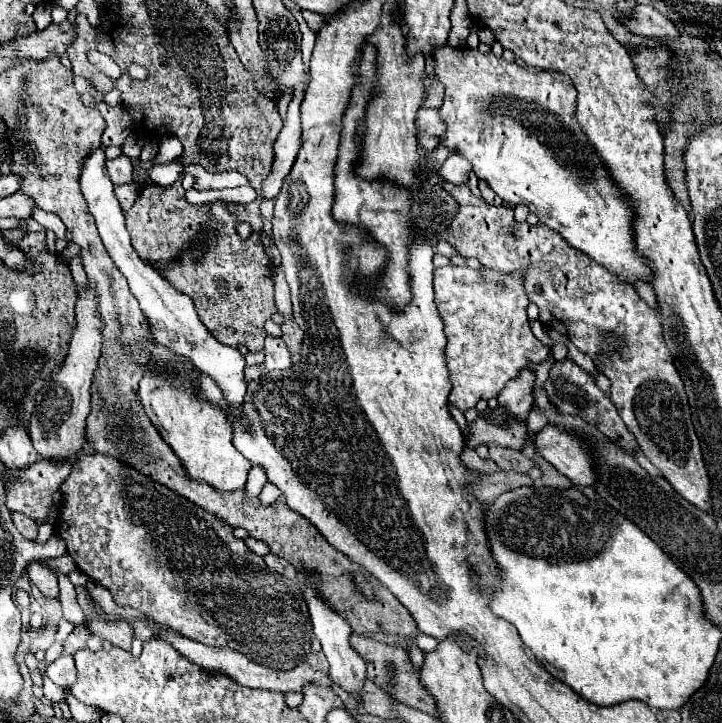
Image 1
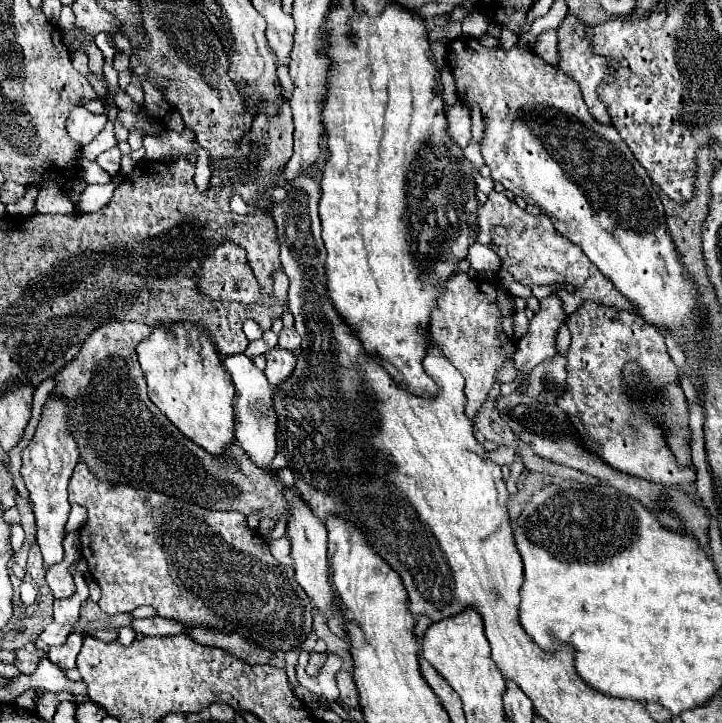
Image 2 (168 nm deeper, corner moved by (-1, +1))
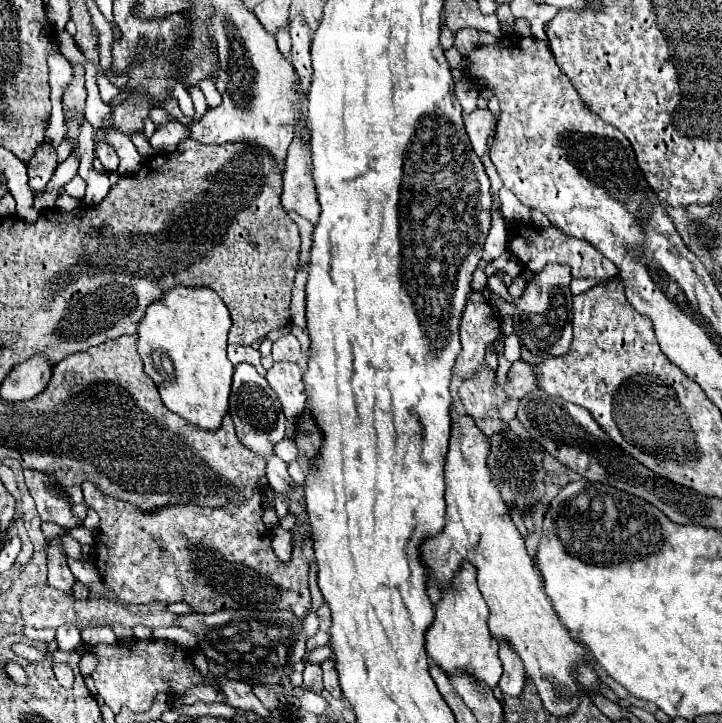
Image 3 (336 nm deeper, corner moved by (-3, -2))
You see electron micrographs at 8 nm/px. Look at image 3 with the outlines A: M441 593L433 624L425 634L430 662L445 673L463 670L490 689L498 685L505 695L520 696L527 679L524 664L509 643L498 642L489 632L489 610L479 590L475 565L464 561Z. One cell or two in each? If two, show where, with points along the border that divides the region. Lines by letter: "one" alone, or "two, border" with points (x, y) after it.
A: two, border (500, 642), (498, 645), (498, 657), (502, 665), (502, 672), (497, 684)

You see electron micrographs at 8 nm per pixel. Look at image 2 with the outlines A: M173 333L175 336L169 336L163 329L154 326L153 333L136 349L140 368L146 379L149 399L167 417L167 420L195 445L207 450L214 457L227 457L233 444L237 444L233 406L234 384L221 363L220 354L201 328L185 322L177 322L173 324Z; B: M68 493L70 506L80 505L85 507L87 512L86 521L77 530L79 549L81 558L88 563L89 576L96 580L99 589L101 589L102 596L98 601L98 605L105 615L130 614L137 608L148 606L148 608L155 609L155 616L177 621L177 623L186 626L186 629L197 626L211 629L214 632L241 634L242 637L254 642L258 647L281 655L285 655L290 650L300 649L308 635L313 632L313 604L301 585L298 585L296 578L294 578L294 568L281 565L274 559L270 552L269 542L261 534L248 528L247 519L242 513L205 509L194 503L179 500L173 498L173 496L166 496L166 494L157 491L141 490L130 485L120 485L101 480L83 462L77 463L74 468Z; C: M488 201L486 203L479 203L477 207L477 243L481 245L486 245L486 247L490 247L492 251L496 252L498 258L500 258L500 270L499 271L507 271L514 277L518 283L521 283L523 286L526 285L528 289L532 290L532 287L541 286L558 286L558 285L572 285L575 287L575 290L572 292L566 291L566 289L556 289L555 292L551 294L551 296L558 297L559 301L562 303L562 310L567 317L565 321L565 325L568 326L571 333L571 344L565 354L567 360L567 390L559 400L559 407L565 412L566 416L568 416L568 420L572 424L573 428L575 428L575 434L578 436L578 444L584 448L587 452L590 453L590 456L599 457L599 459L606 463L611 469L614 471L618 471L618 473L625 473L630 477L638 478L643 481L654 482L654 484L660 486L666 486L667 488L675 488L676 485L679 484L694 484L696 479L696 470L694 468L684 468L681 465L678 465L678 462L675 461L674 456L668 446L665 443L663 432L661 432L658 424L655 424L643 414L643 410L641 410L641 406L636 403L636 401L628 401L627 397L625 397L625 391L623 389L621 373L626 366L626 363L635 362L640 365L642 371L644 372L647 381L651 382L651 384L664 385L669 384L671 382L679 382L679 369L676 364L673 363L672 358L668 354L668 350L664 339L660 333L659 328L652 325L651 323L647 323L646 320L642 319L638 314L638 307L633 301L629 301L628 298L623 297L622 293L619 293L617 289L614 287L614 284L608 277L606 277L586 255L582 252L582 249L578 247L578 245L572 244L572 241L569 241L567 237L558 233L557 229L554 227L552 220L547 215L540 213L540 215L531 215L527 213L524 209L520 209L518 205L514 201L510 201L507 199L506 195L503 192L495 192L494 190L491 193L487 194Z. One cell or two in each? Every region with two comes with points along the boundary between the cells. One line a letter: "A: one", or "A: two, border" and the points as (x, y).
A: one
B: one
C: two, border (637, 314), (628, 310), (618, 310), (615, 307), (587, 301), (567, 317)

